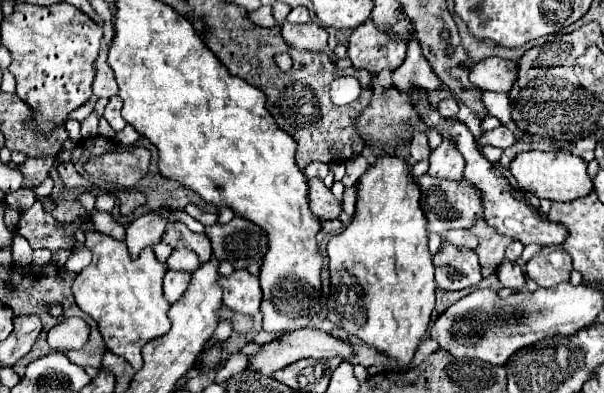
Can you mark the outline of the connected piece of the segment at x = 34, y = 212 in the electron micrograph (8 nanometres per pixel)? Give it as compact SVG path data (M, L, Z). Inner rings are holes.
M34 202L28 210L20 214L20 226L16 232L24 236L30 246L36 248L48 248L52 252L68 250L74 246L74 232L78 224L84 220L78 220L74 224L58 224L52 214L48 214L42 206L42 202Z

